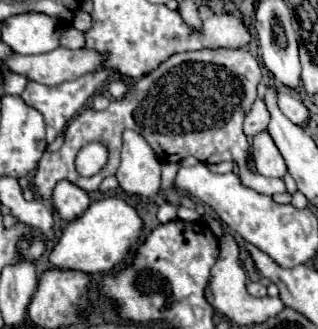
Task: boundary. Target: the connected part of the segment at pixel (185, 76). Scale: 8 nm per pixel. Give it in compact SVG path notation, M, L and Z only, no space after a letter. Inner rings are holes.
M196 50L174 54L154 72L138 78L126 98L112 100L102 112L86 108L66 128L66 142L56 152L44 152L34 172L34 194L50 200L56 184L68 180L78 188L98 190L102 178L118 168L122 132L126 128L142 134L156 150L160 162L180 162L186 156L196 156L204 164L232 160L244 164L248 160L250 142L244 136L244 116L256 100L256 88L262 80L258 60L246 50ZM90 142L102 142L108 148L108 164L94 176L82 178L76 172L76 154Z

